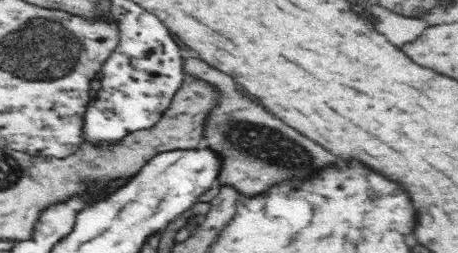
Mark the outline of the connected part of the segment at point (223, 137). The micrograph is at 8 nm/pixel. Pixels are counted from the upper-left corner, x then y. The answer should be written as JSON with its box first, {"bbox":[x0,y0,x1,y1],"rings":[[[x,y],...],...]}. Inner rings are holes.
{"bbox":[183,59,341,197],"rings":[[[185,59],[183,72],[185,75],[195,75],[199,79],[215,83],[223,93],[223,99],[219,101],[215,111],[211,111],[211,117],[207,119],[207,125],[205,125],[205,137],[209,141],[209,147],[215,149],[221,157],[227,157],[223,159],[223,169],[219,173],[219,181],[223,185],[231,185],[239,189],[239,193],[251,197],[251,195],[259,195],[267,191],[271,185],[279,181],[285,181],[291,177],[303,179],[317,173],[319,167],[327,163],[341,161],[339,157],[335,157],[333,153],[317,145],[315,141],[297,133],[289,125],[283,125],[283,121],[277,121],[277,117],[267,113],[257,103],[245,99],[239,93],[237,83],[229,75],[221,73],[219,69],[213,69],[205,61]],[[239,149],[241,149],[241,157],[239,157]]]}

